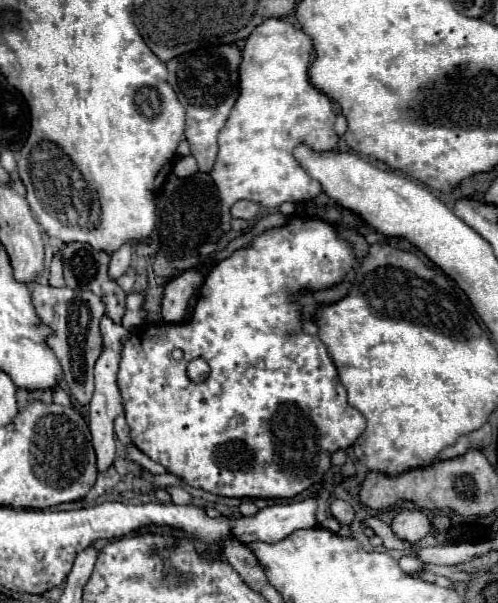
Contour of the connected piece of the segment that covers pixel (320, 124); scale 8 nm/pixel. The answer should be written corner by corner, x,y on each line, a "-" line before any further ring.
269,17
247,37
243,45
243,61
239,67
241,73
241,95
219,133
219,155
211,169
211,177
219,189
221,197
221,229
223,233
229,231
231,213
229,209
239,199
253,199
255,203
264,207
279,207
285,201
299,203
309,201
321,193
321,185
303,171
303,167
293,159
293,149
299,143
309,145
315,151
331,151
337,149
337,133
333,131
335,113
331,101
325,93
315,89
309,83
309,63
311,63
313,43
301,31
295,29
285,19

